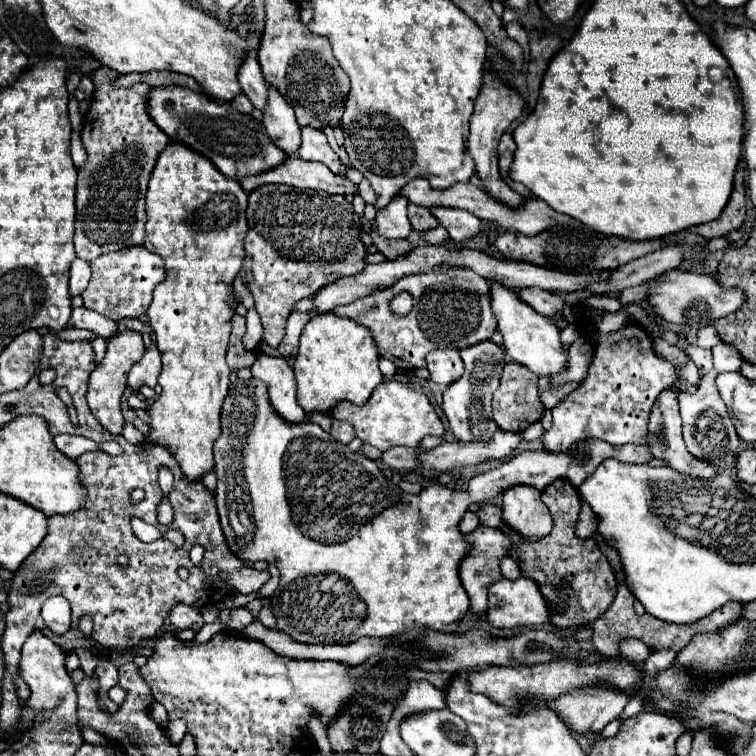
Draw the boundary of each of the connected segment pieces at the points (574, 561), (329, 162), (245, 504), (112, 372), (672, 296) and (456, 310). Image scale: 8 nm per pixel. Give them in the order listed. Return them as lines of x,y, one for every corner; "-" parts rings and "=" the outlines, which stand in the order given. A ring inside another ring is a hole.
567,479
553,481
541,493
541,499
553,517
553,531
539,541
519,543
517,555
519,555
519,563
521,563
521,575
533,579
539,585
539,591
543,593
543,599
547,601
547,607
551,613
551,617
549,617
551,627
555,627
555,629
579,629
579,627
593,625
595,619
599,619
599,615
603,615
607,611
607,607
613,603
613,599
617,595
617,581
615,581
613,569
593,539
581,541
579,537
575,537
575,521
577,521
577,515
581,509
581,499
579,499
577,489
=
303,127
301,133
303,133
303,143
299,149
299,157
305,161
321,161
335,175
339,175
341,173
341,161
339,161
337,153
329,147
323,131
313,129
313,127
=
251,377
251,379
237,379
229,387
229,395
223,403
221,411
221,437
215,441
215,473
217,473
217,511
221,511
221,529
227,541
229,551
233,551
241,561
255,563
255,561
267,561
273,563
279,573
281,581
277,591
271,595
271,611
277,619
277,631
283,631
291,635
299,643
321,643
321,645
347,645
351,641
357,641
359,637
375,637
375,639
397,639
403,641
403,637
415,637
415,633
423,633
423,629
437,629
441,631
449,623
457,623
463,619
463,615
469,609
469,597
459,581
459,563
467,553
467,541
463,539
463,533
459,531
459,521
467,507
471,505
471,497
465,491
453,491
445,485
433,483
423,487
419,495
403,493
395,483
387,481
381,473
375,461
365,457
363,453
349,451
347,445
335,441
329,433
325,433
315,423
289,423
281,421
281,417
271,409
269,397
267,397
267,385
263,381
=
125,331
125,333
117,333
115,337
107,339
107,353
103,357
103,361
95,367
95,371
89,377
89,391
87,391
87,405
93,413
93,417
103,425
103,429
107,429
111,435
119,435
123,431
125,419
121,413
121,397
123,391
127,387
127,375
131,371
131,367
143,357
145,347
141,341
141,335
137,331
=
671,269
663,273
663,279
659,283
647,289
647,303
655,309
657,317
661,317
667,323
705,327
711,325
715,319
737,311
743,305
743,291
741,289
725,291
711,275
697,275
697,273
=
467,267
465,269
447,269
445,273
431,271
431,273
423,273
423,275
403,277
389,289
371,293
369,297
357,299
349,305
335,307
333,313
339,317
353,319
355,323
367,327
373,335
379,355
393,361
397,365
397,369
419,369
419,367
425,367
425,355
433,349
463,349
463,347
471,347
475,343
491,339
491,335
497,329
497,321
495,321
495,315
491,313
491,295
489,293
491,293
491,283
-
401,291
407,291
413,297
413,311
399,317
399,315
393,315
389,303

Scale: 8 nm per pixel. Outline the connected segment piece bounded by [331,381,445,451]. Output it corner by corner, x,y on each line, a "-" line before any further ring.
383,381
373,391
369,401
361,407
351,405
347,401
337,403
337,407
331,411
331,415
333,415
333,419
349,421
355,427
355,433
361,441
365,441
381,451
387,451
397,445
419,447
423,437
427,437
427,435
437,435
437,437
445,435
445,427
443,427
435,407
431,405
429,397
399,381

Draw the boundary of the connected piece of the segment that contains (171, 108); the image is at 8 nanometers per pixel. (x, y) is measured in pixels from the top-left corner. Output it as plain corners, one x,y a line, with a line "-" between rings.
151,87
147,113
167,137
175,143
183,143
189,149
207,157
225,177
239,179
247,175
259,175
275,165
281,165
287,155
271,143
261,123
253,117
235,111
229,103
217,103
201,93
195,93
187,87

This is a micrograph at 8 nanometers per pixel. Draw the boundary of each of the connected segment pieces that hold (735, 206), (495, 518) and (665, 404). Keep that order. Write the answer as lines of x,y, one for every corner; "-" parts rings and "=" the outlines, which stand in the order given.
739,167
735,173
735,185
733,185
733,193
731,199
727,203
727,207
721,211
721,215
711,221
711,223
703,223
695,227
695,233
701,235
703,239
715,239
715,237
725,237
731,231
739,229
743,225
745,219
745,169
=
487,503
487,505
479,507
477,517
479,517
479,523
487,525
487,527
499,527
503,523
503,519
501,519
501,507
497,507
493,503
=
675,387
663,391
659,395
659,399
653,405
651,411
651,419
649,419
649,449
653,453
655,459
663,459
667,461
667,465
679,473
685,475
693,475
693,477
701,477
701,479
711,479
713,475
717,475
717,469
707,463
707,461
699,461
697,457
691,457
691,453
687,451
683,437
681,437
681,417
679,417
679,407
677,407
677,395
679,391

